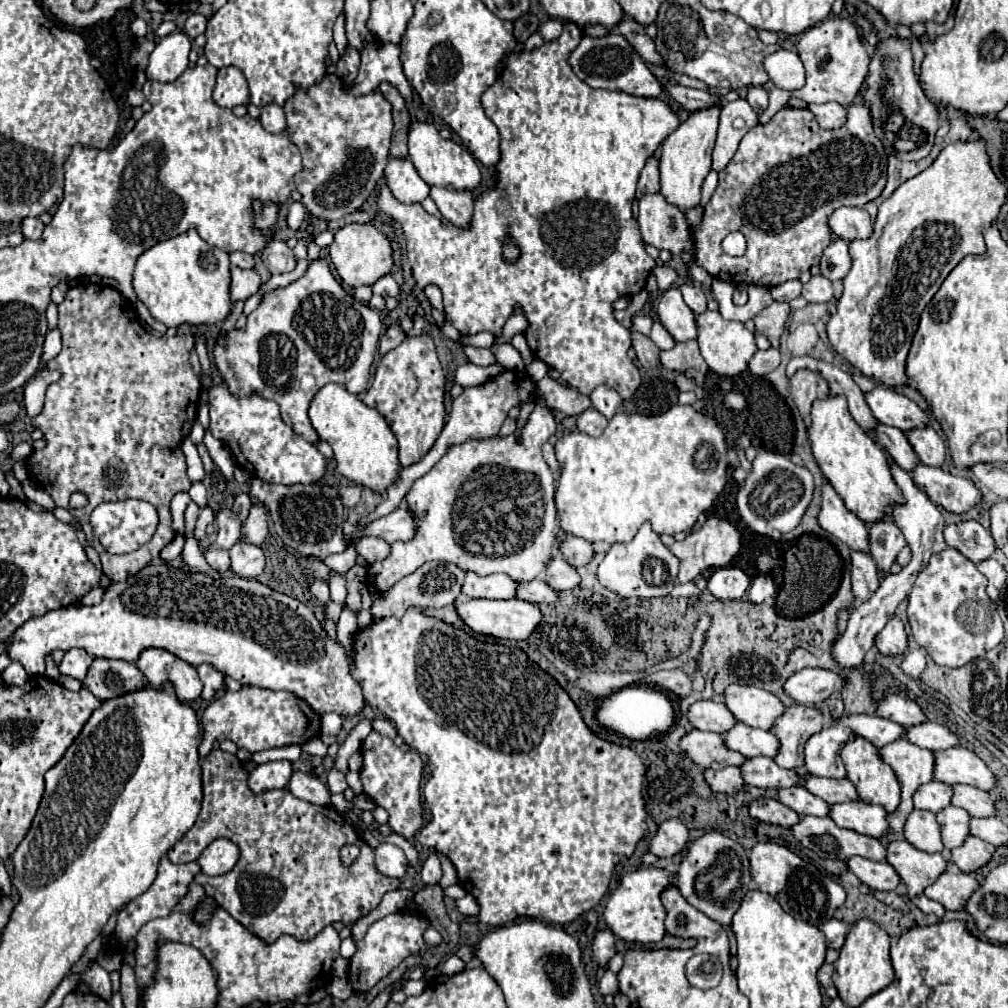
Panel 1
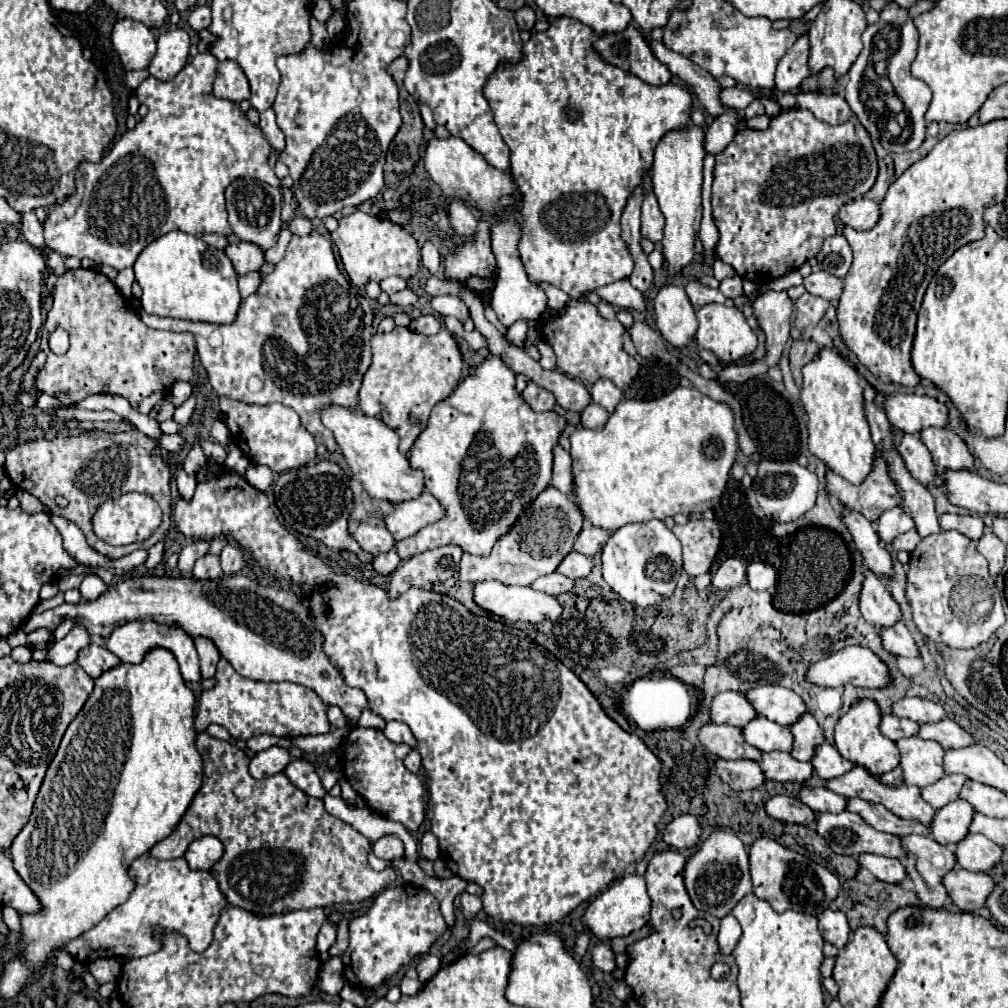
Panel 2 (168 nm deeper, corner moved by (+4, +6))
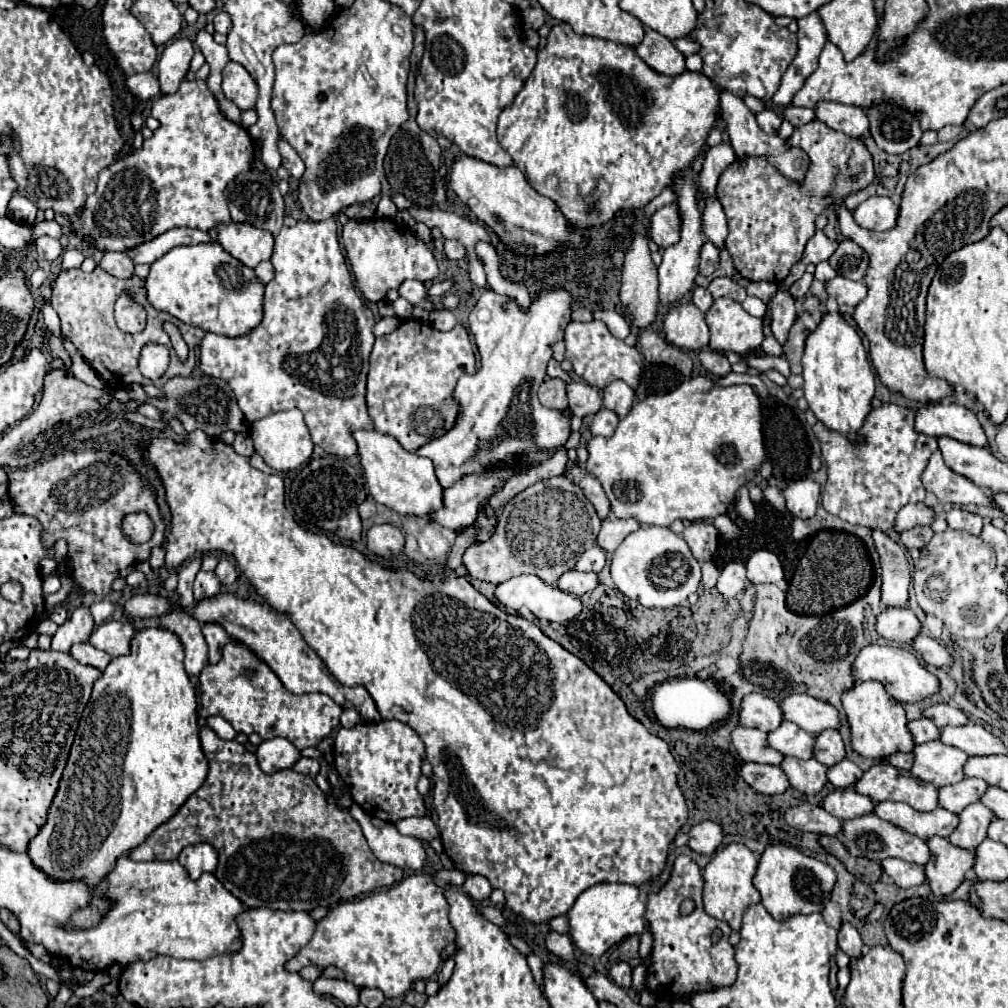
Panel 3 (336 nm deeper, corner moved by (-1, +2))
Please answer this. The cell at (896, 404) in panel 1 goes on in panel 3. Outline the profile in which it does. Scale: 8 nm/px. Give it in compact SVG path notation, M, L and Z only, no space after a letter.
M931 403L917 411L915 429L931 437L951 437L959 443L989 447L987 435L977 419L977 415L961 405Z

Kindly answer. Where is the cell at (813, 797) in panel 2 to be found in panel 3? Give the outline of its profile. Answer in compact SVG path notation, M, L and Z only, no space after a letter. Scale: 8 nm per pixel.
M853 787L835 789L823 801L823 809L831 815L837 815L841 821L855 819L861 815L869 815L875 809L875 801L867 795L857 793Z

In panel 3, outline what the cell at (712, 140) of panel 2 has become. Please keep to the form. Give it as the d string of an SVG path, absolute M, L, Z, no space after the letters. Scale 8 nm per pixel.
M721 143L717 147L709 147L705 153L705 163L703 169L699 173L697 179L697 187L699 187L699 207L703 207L705 199L715 197L715 189L717 189L717 181L721 177L721 173L735 161L735 151L729 143Z

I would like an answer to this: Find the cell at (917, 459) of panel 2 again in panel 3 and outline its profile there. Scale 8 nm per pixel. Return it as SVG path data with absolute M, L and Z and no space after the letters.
M935 451L929 459L929 465L923 473L923 487L929 493L935 493L939 501L953 505L985 505L985 507L997 507L993 501L993 493L987 489L977 487L967 477L951 471L941 451Z

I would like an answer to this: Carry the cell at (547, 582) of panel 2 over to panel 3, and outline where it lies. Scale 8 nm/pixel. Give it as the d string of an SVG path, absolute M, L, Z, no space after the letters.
M567 571L565 575L559 577L559 583L557 583L557 587L559 587L561 591L569 591L569 593L573 593L573 595L589 593L589 591L593 591L597 585L599 585L599 579L597 579L597 573L593 573L593 571L589 571L589 573Z

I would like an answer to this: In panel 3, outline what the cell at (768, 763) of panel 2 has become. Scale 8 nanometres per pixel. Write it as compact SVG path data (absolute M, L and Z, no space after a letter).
M785 757L785 761L781 763L781 769L789 775L791 787L807 793L807 795L815 795L823 789L823 785L827 783L827 767L821 765L817 759L797 759L797 757Z

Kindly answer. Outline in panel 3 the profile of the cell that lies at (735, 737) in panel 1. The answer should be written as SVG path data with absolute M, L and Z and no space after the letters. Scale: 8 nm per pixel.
M783 721L777 731L769 733L769 745L783 755L811 759L815 751L815 735L803 731L791 721Z

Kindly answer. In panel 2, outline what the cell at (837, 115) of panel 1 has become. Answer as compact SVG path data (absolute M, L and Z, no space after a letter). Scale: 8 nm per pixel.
M808 91L808 93L798 93L796 99L802 109L812 111L816 119L820 119L828 125L840 125L852 117L848 103L840 95L828 95L822 91Z

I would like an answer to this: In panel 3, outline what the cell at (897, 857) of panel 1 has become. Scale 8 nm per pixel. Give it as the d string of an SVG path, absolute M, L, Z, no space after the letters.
M933 837L927 841L931 849L931 859L925 865L927 881L937 897L953 893L971 871L975 863L975 853L955 847L945 837Z

